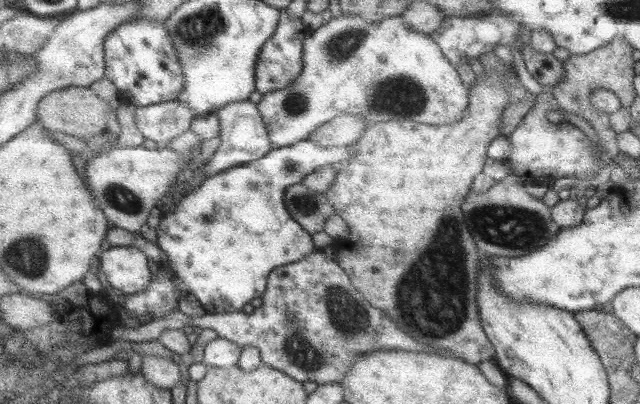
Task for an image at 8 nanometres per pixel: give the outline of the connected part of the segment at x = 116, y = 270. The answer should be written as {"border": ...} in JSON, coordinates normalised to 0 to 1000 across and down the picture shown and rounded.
{"border":[[[213,606],[175,609],[159,626],[161,676],[173,710],[197,733],[233,715],[241,683],[230,636],[231,631]]]}

